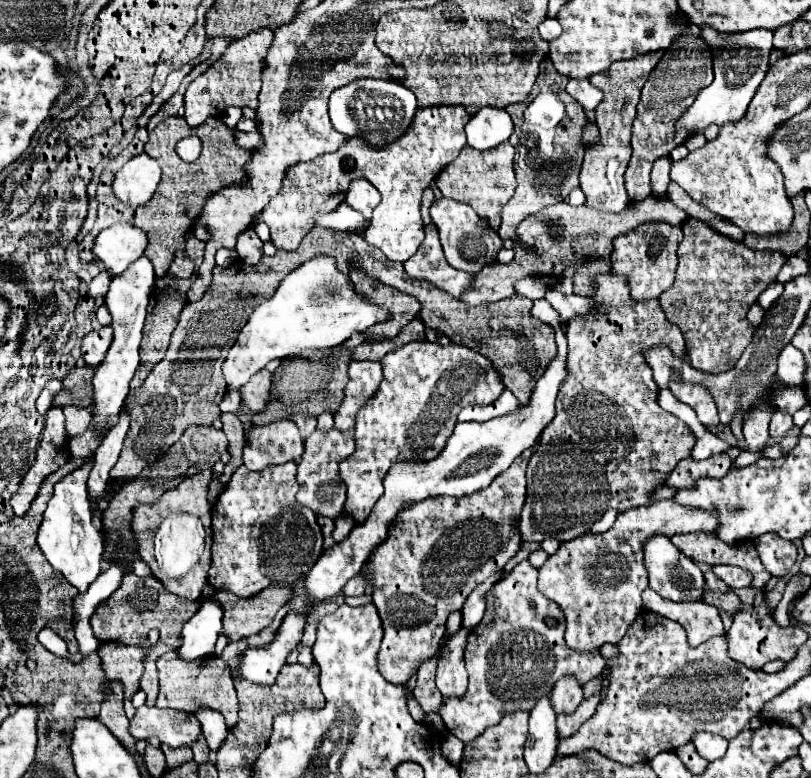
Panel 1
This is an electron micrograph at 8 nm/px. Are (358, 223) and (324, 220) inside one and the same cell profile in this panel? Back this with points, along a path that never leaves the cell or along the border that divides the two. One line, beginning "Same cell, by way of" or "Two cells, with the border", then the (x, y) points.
Same cell, by way of (341, 220)

